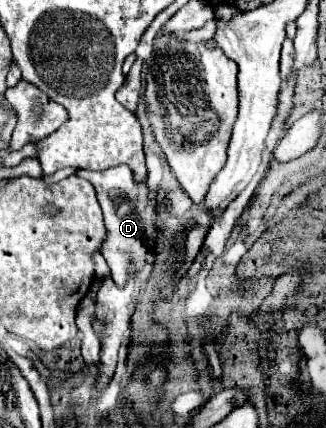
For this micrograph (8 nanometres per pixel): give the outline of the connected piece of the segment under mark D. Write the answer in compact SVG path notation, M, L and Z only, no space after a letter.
M117 165L115 169L105 169L105 171L77 171L75 175L91 181L97 191L97 199L101 203L103 217L105 217L105 229L107 229L107 237L101 243L99 251L111 269L113 281L119 287L123 287L129 265L143 269L145 255L147 255L147 243L155 233L155 229L149 225L149 213L145 211L147 185L133 183L133 173L125 165Z

